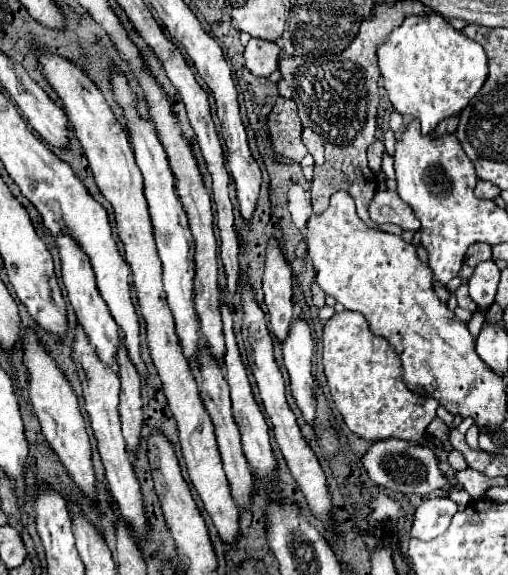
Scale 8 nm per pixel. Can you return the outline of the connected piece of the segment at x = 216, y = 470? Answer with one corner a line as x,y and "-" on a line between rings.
41,55
39,59
47,75
47,81
53,85
53,89
57,91
57,95
61,97
65,105
69,123
73,125
73,131
83,145
83,151
89,159
89,167
93,171
93,177
103,197
115,209
117,235
125,247
125,261
131,267
139,309
147,323
147,345
151,351
151,361
159,373
159,379
163,383
163,393
177,421
177,431
179,431
189,479
193,487
197,489
199,497
203,499
205,511
213,519
219,535
225,541
233,541
239,537
239,525
237,525
239,509
229,491
229,483
227,483
223,463
219,457
219,449
217,449
217,441
213,435
213,423
209,421
209,415
201,403
197,379
191,371
189,361
183,357
183,349
175,333
175,321
167,305
165,289
161,283
161,261
157,257
157,249
153,241
153,227
151,227
151,219
149,219
149,211
147,211
147,203
143,195
143,177
135,163
135,153
127,139
127,131
115,119
103,93
89,81
89,77
81,69
77,69
71,61
59,55

